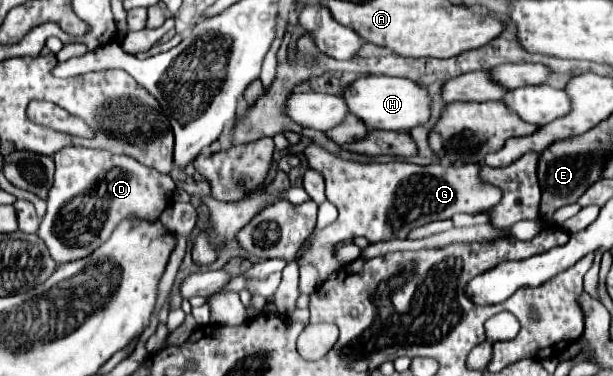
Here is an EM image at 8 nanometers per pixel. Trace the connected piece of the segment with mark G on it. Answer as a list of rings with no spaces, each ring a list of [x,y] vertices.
[[[309,142],[303,154],[309,166],[323,174],[327,184],[327,200],[333,202],[339,210],[339,218],[315,236],[311,248],[299,260],[299,264],[311,262],[319,272],[331,268],[329,262],[333,260],[333,248],[341,242],[351,242],[357,236],[363,236],[369,242],[391,238],[403,240],[413,228],[427,222],[453,218],[461,212],[475,216],[501,202],[501,190],[483,182],[481,164],[463,164],[449,168],[441,164],[417,166],[409,162],[361,164],[339,158],[315,142]]]

